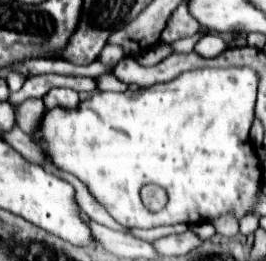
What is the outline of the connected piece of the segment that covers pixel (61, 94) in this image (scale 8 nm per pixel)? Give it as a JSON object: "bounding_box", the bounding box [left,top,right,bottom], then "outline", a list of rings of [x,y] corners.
{"bounding_box":[44,89,78,109],"outline":[[[52,89],[50,95],[46,95],[44,103],[48,109],[54,109],[54,107],[74,109],[74,107],[78,107],[78,93],[70,91],[70,89]]]}

